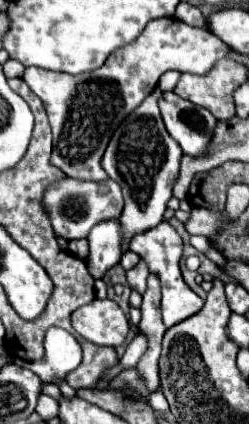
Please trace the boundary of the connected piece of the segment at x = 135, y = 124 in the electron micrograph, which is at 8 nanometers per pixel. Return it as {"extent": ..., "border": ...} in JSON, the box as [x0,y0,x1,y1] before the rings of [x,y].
{"extent":[102,88,182,250],"border":[[[156,88],[114,132],[104,158],[102,166],[112,180],[116,180],[124,194],[124,210],[120,214],[120,222],[124,228],[124,250],[128,250],[128,240],[136,232],[144,232],[162,222],[166,204],[172,198],[172,186],[178,180],[182,150],[176,140],[166,132],[164,122],[158,110],[158,96],[162,94]]]}

